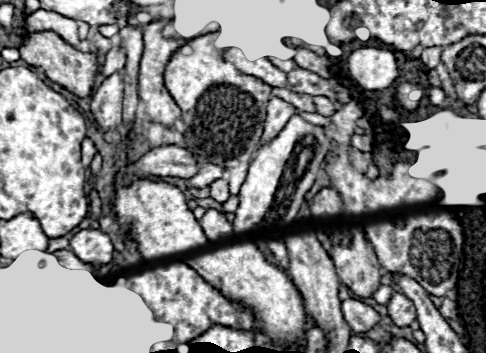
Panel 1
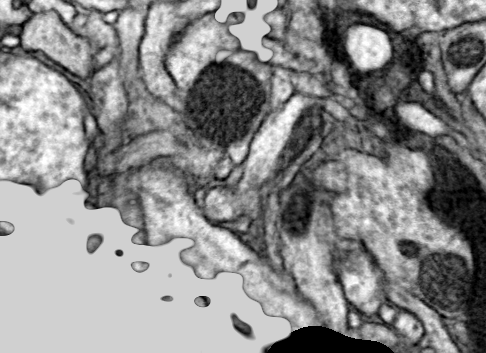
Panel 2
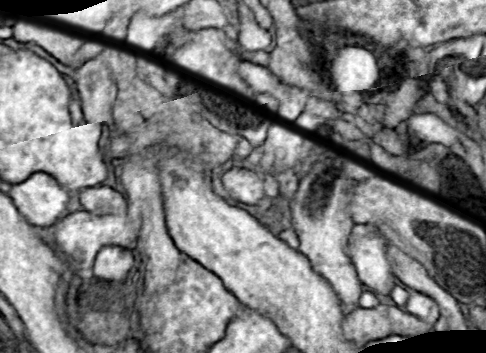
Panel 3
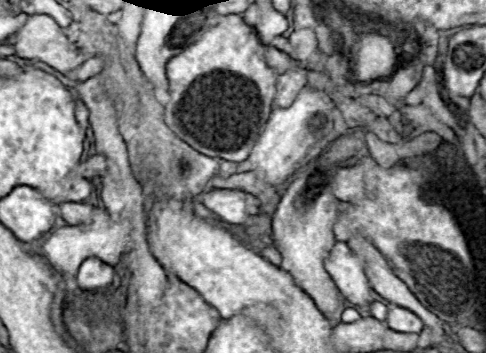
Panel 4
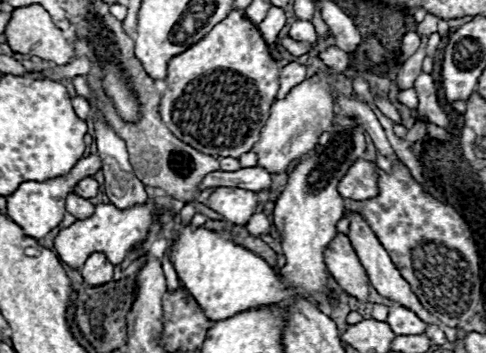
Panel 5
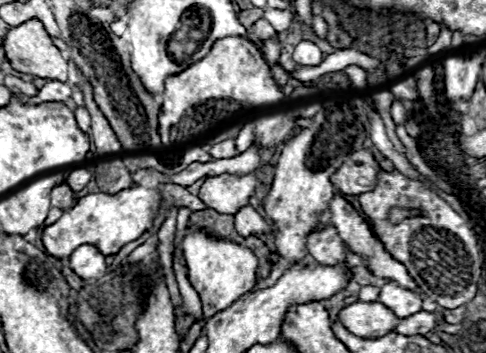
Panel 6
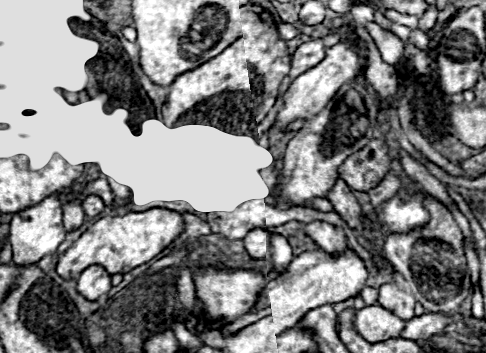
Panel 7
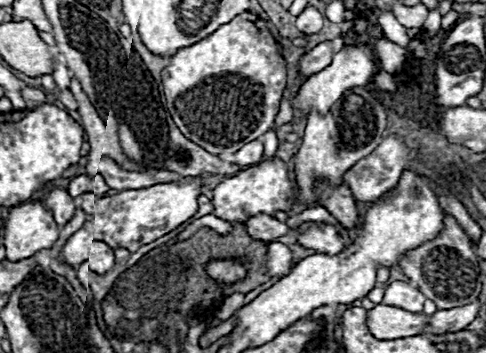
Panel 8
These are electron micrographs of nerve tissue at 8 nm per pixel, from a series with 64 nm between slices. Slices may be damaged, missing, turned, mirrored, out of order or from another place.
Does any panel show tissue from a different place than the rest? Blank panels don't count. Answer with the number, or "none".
none

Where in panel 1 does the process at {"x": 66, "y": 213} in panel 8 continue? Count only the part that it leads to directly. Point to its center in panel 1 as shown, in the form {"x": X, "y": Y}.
{"x": 91, "y": 246}

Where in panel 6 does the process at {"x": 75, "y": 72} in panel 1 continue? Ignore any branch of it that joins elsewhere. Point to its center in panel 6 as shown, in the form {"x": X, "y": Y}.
{"x": 29, "y": 48}

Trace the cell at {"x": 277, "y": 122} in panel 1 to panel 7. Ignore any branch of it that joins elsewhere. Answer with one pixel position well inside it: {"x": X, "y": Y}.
{"x": 309, "y": 55}

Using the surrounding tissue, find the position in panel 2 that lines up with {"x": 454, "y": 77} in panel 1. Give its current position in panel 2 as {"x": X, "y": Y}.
{"x": 446, "y": 61}

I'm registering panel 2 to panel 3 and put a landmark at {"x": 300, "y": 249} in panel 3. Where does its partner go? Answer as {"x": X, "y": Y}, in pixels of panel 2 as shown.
{"x": 284, "y": 266}

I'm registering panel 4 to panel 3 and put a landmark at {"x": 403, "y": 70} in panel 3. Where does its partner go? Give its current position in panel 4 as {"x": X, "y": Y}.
{"x": 421, "y": 55}

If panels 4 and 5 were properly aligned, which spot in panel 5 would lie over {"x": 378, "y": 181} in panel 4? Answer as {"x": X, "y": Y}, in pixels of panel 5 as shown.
{"x": 379, "y": 178}

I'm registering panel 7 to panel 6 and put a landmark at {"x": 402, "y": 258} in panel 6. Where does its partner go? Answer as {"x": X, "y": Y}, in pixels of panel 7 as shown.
{"x": 399, "y": 264}

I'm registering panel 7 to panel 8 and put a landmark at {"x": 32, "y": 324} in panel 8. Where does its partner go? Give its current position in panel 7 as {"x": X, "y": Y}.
{"x": 28, "y": 334}

